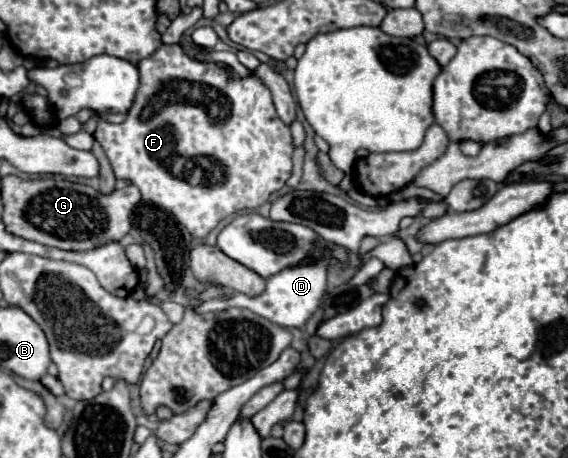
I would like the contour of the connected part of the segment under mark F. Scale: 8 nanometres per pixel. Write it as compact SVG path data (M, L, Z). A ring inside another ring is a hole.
M164 44L160 50L156 50L156 54L152 54L150 58L144 58L138 64L138 72L140 72L140 86L138 86L134 104L128 110L124 122L112 124L112 122L106 122L100 114L94 114L92 118L98 122L96 132L94 132L94 138L104 148L104 152L106 152L106 156L108 156L112 168L114 168L114 174L118 178L126 178L134 186L138 186L140 192L142 192L142 200L144 202L152 202L154 206L160 206L160 208L166 208L168 212L172 212L178 218L178 222L184 224L194 238L206 238L206 234L212 228L216 228L216 224L220 220L224 220L226 216L230 216L234 212L262 206L264 202L268 202L270 194L278 192L286 184L286 180L292 176L292 152L294 152L294 144L292 144L290 128L278 118L276 108L272 104L270 90L254 74L250 78L236 80L230 74L224 74L224 70L220 70L218 64L214 64L214 62L208 64L208 62L198 62L198 60L188 58L184 54L184 50L182 50L180 44L172 44L172 46L166 46Z

